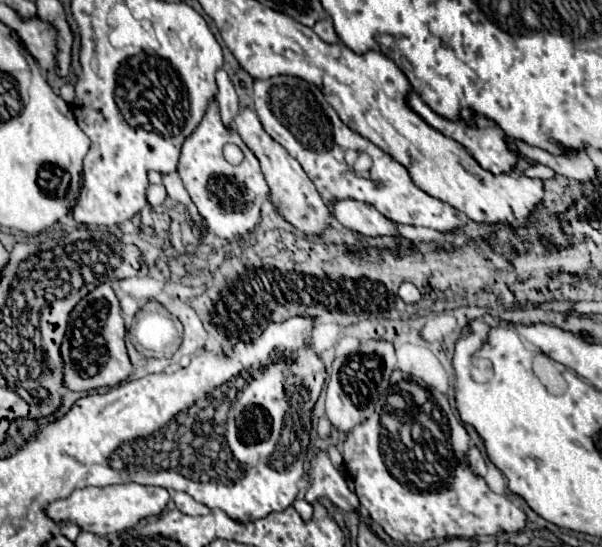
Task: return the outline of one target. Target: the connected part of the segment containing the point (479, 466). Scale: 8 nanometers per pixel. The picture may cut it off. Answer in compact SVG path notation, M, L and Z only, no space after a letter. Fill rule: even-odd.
M473 446L469 450L469 464L471 464L471 468L473 468L475 474L479 474L479 476L487 474L487 464L485 464L485 460L481 456L481 450L477 446Z

